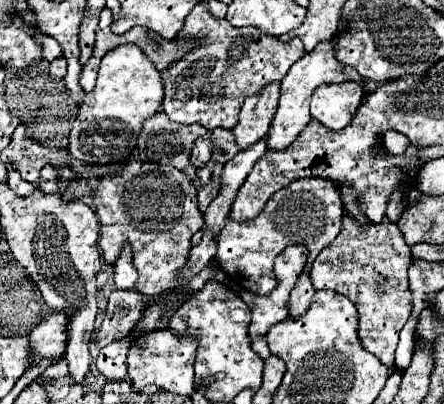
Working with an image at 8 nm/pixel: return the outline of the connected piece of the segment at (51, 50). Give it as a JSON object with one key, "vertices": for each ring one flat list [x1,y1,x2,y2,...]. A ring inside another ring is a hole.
{"vertices":[[37,35,37,41,39,41,41,47,43,47,43,59,53,61,53,59,57,59,57,57,63,55,63,49,61,49,61,45,59,45,55,39,49,39,49,41,47,41,45,35]]}

